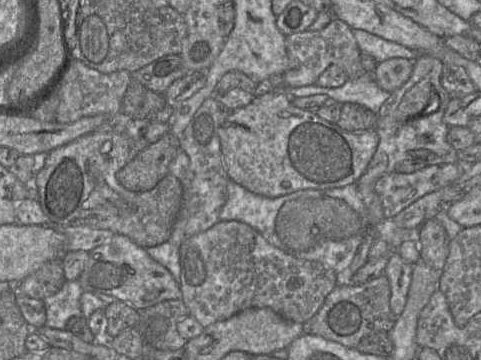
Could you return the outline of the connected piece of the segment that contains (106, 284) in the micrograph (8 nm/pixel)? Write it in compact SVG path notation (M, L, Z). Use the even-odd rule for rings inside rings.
M115 234L107 243L94 248L78 278L86 292L101 292L142 310L168 300L182 297L180 284L170 271L125 235Z

